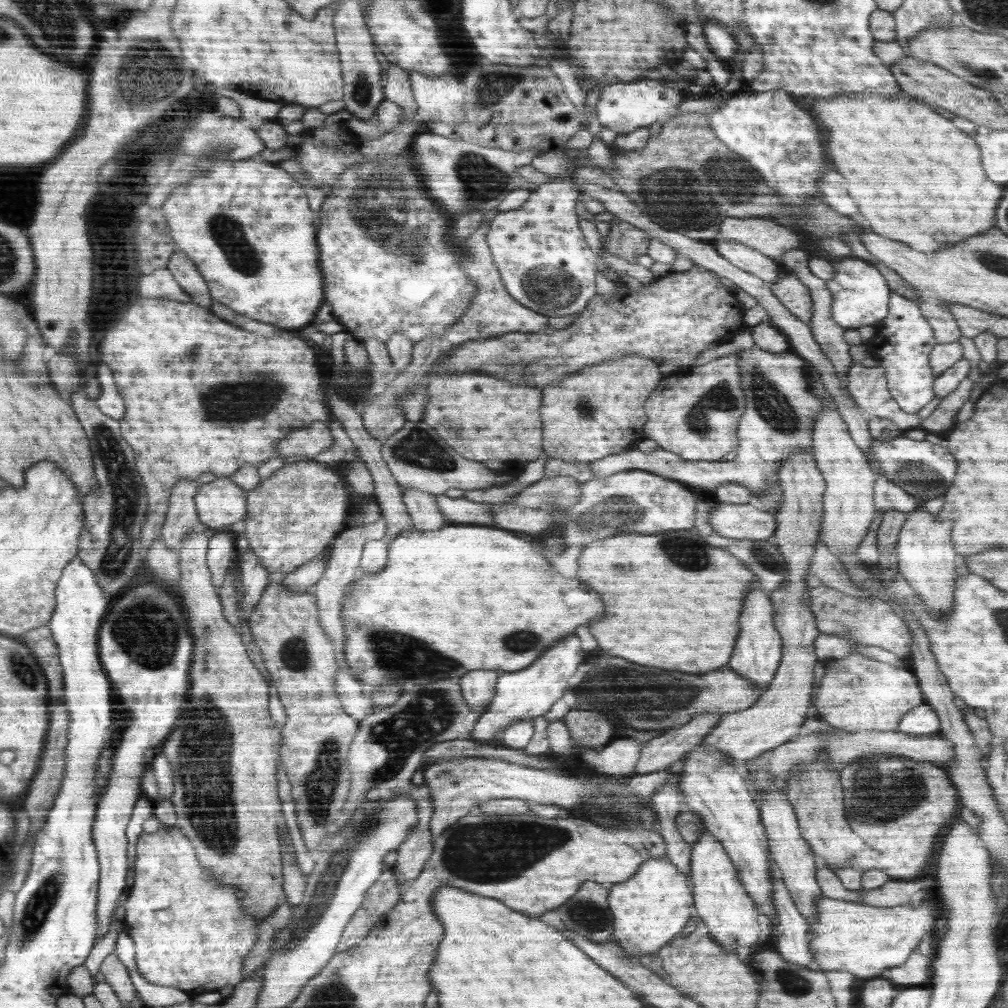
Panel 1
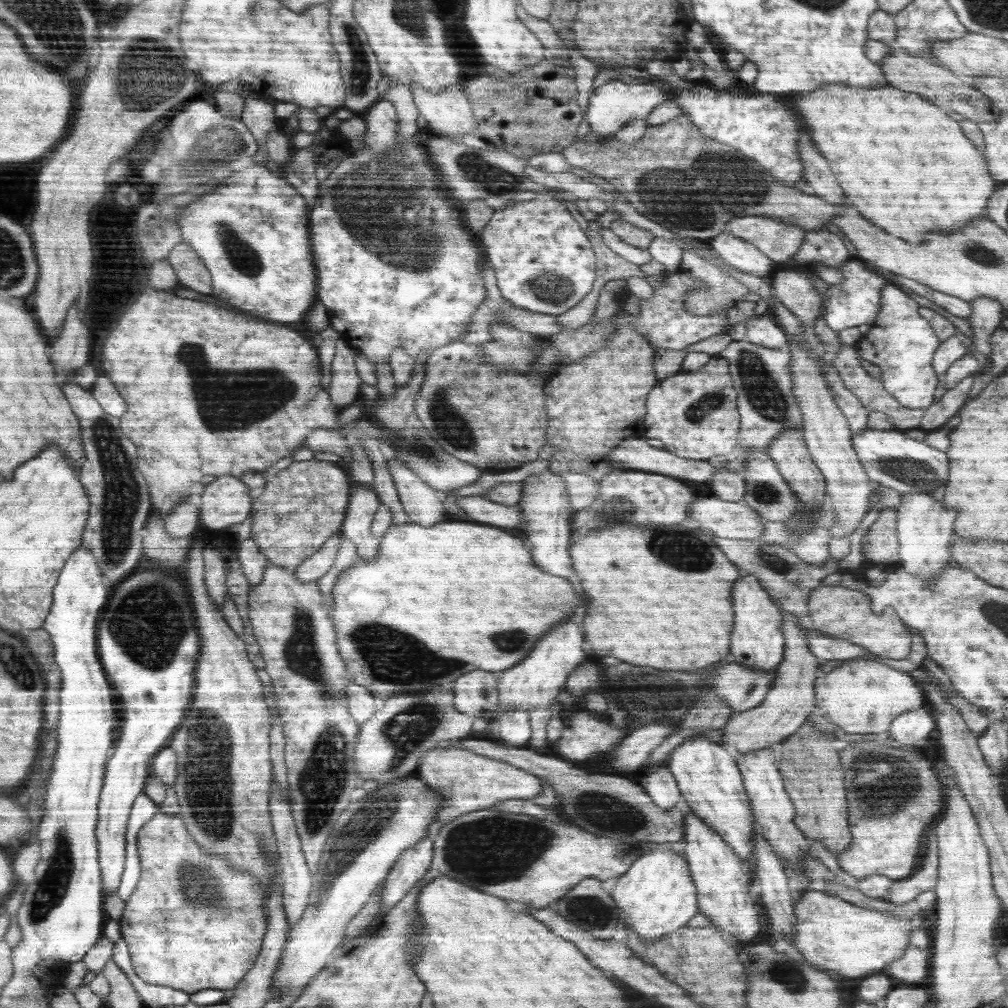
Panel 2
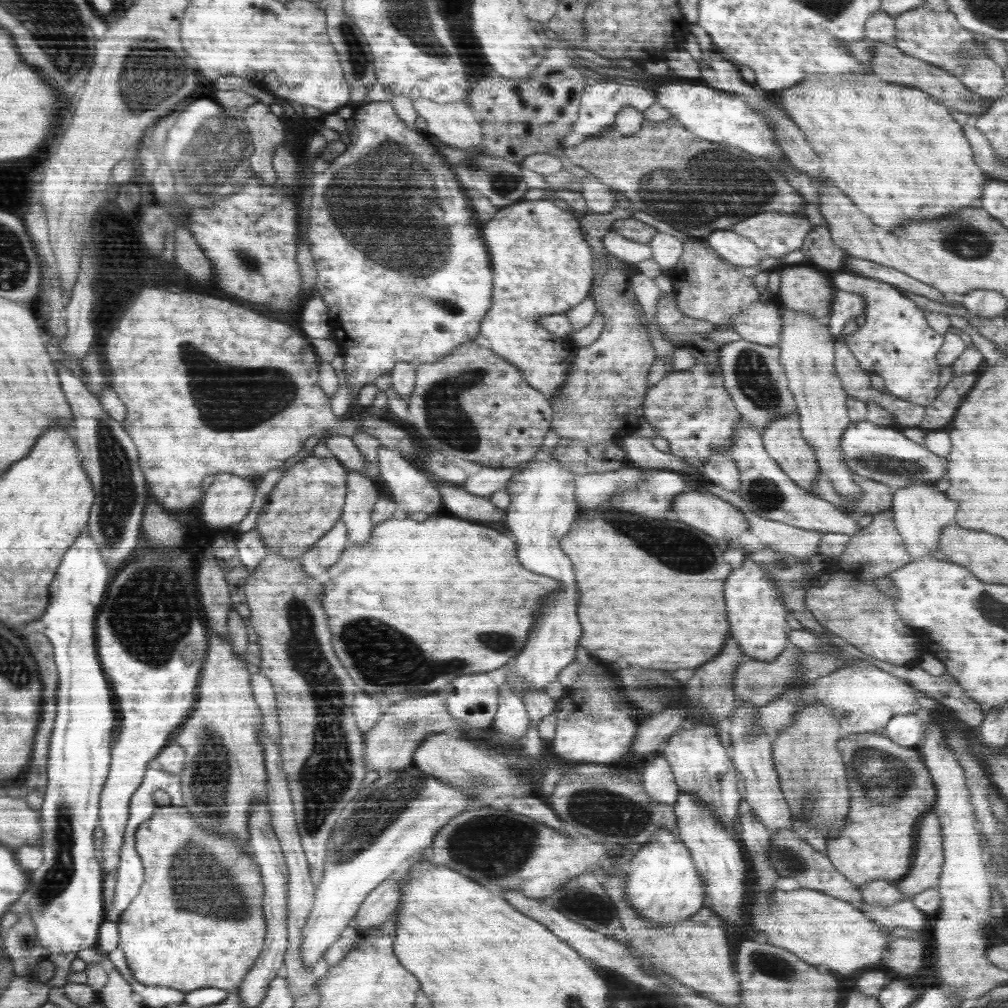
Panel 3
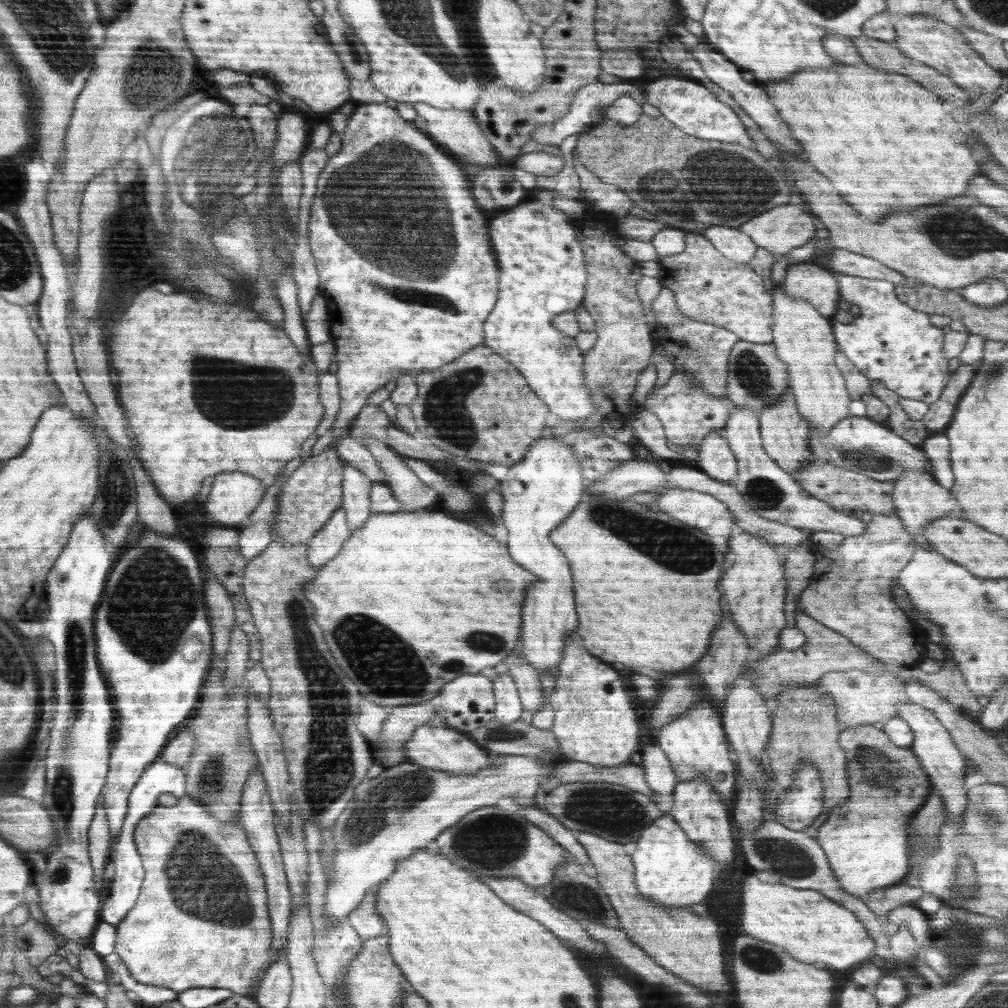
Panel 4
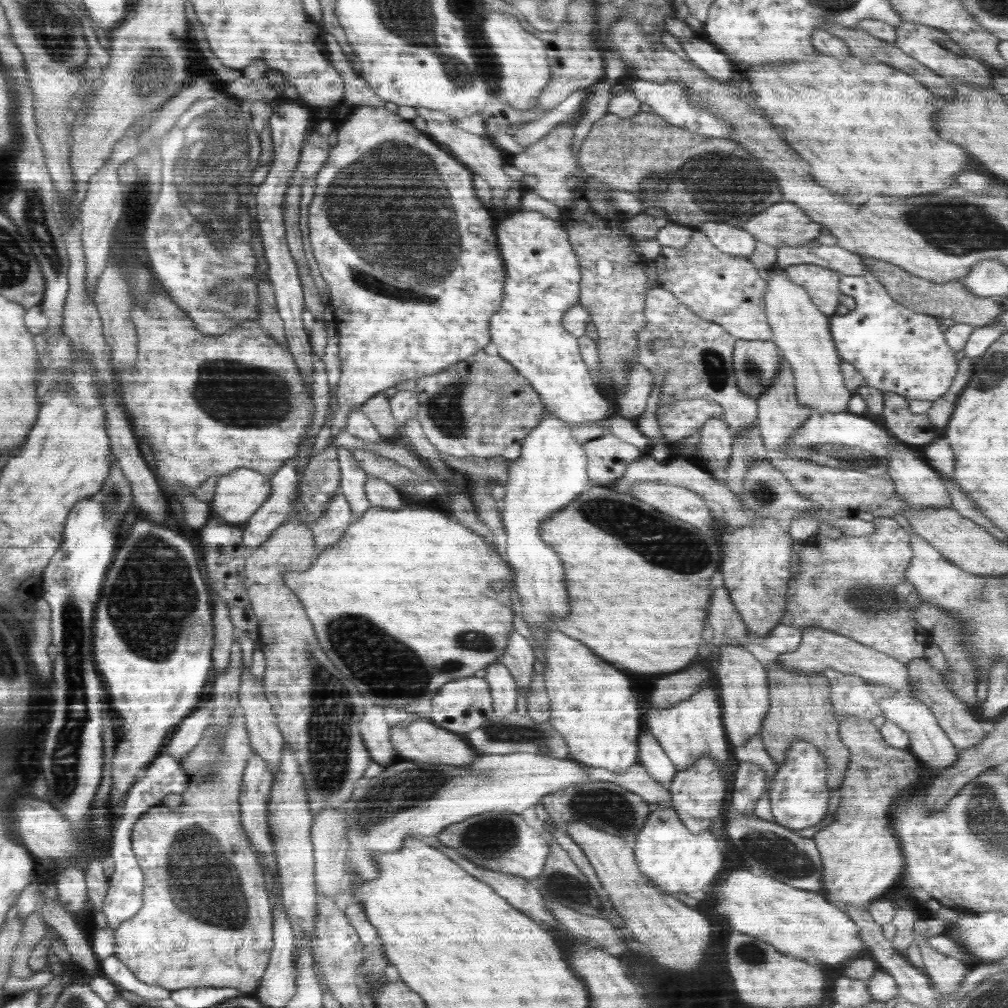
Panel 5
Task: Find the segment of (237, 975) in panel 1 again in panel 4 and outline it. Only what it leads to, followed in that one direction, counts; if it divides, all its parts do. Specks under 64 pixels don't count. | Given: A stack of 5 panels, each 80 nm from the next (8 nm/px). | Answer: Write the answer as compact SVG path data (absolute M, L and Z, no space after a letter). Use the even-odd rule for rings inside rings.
M185 794L178 799L178 804L174 806L162 806L158 804L154 812L139 820L133 837L138 854L141 856L143 862L145 878L137 898L136 908L132 908L129 914L126 915L126 918L116 925L117 931L113 952L116 952L120 956L127 966L127 970L137 981L149 985L168 986L168 984L172 984L170 988L176 990L176 992L184 992L188 988L200 988L200 986L229 988L235 994L248 995L251 992L251 988L253 988L253 984L267 970L269 962L275 958L275 954L271 951L273 931L264 871L261 869L260 862L258 862L257 855L252 849L248 835L245 833L241 822L239 820L221 821L205 807L202 801L193 799L190 795Z

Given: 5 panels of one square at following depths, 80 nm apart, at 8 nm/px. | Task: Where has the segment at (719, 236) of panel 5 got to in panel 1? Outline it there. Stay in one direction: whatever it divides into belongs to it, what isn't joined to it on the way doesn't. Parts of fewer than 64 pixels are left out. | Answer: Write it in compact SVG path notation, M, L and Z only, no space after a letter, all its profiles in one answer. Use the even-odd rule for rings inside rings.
M724 239L714 241L716 251L736 268L749 272L769 284L780 279L778 262L743 244Z

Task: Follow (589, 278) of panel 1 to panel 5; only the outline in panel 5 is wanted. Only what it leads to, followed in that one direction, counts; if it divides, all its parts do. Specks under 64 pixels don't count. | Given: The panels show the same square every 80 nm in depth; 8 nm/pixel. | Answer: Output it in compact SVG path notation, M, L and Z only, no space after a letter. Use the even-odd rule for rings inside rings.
M520 208L513 209L506 217L500 217L497 226L498 246L501 246L502 259L506 268L506 282L502 306L493 314L492 320L489 321L489 334L492 335L492 341L498 348L499 357L513 363L513 366L529 379L534 390L537 390L538 395L541 396L541 401L546 402L548 412L554 413L561 421L578 425L584 421L599 421L602 418L613 416L616 406L610 403L608 398L602 398L598 382L594 382L594 374L590 374L590 366L586 365L586 354L582 354L582 338L576 338L564 328L565 313L578 304L581 292L581 264L574 246L570 243L566 224L562 218L550 219L540 212L522 211Z

